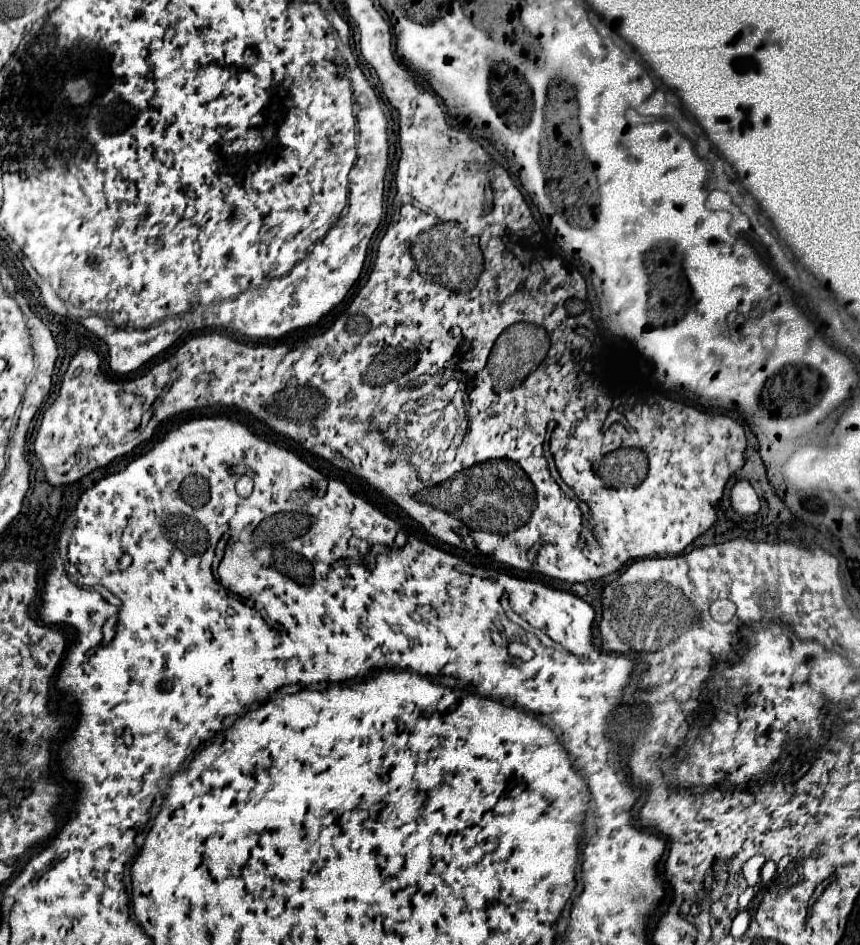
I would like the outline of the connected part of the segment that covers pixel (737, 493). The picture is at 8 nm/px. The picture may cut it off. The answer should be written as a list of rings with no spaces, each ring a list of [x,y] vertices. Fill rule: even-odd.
[[[738,480],[734,484],[730,500],[732,500],[732,508],[738,514],[756,514],[760,510],[760,500],[758,500],[754,488],[750,486],[750,482],[746,482],[746,480]]]

